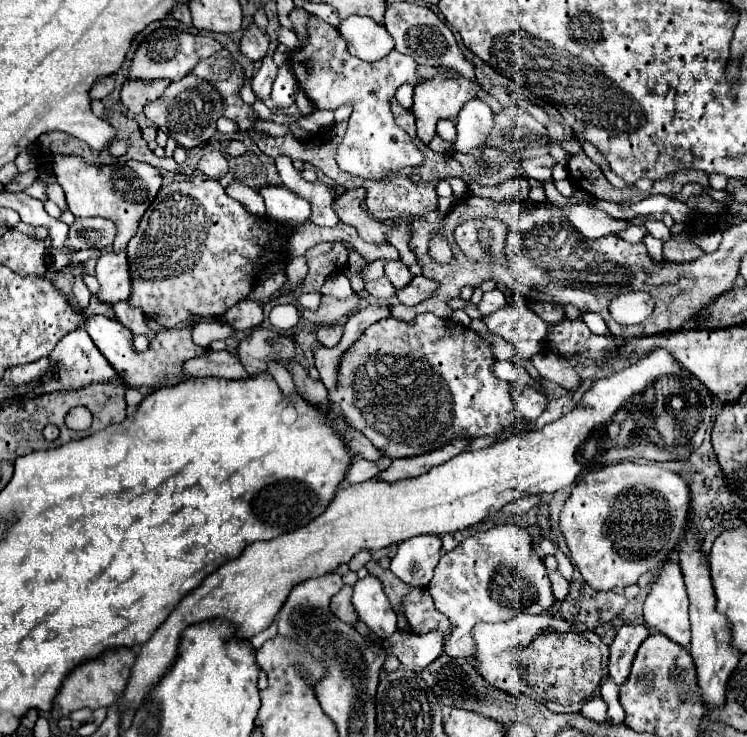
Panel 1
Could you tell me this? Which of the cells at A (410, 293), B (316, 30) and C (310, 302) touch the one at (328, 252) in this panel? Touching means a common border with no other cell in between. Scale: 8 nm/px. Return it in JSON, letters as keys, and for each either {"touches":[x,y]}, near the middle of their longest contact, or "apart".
{"A":"apart","B":"apart","C":{"touches":[310,292]}}

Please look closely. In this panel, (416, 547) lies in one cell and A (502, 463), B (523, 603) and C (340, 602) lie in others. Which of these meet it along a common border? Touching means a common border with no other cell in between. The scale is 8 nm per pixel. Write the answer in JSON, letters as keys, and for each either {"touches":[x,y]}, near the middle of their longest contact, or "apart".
{"A":{"touches":[419,535]},"B":{"touches":[434,569]},"C":"apart"}

